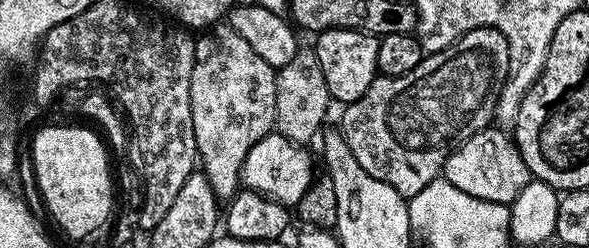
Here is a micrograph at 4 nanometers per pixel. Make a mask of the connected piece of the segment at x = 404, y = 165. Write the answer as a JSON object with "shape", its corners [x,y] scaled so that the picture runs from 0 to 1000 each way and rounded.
{"shape":[[[834,109],[796,125],[783,141],[769,190],[725,218],[713,262],[699,278],[699,294],[686,294],[679,310],[642,302],[635,315],[618,391],[586,419],[579,536],[587,556],[591,601],[598,601],[598,633],[611,649],[625,702],[666,746],[666,762],[686,794],[705,786],[750,706],[757,641],[781,581],[834,508],[842,464],[846,379],[852,371],[864,298],[866,218],[856,133]]]}

